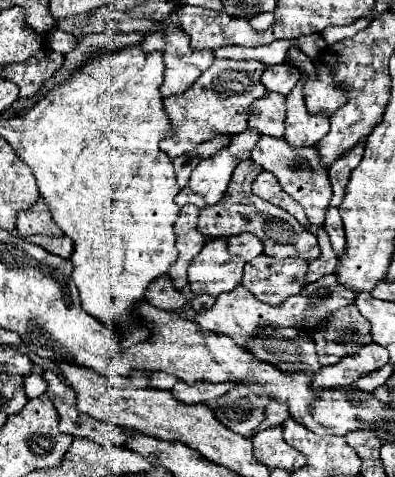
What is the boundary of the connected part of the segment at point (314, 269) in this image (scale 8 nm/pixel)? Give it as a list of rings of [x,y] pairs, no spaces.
[[[323,227],[317,229],[317,237],[319,237],[319,247],[321,247],[321,257],[317,261],[309,263],[309,269],[307,269],[307,275],[305,275],[305,285],[319,281],[325,275],[331,275],[337,267],[337,255],[331,249],[329,235],[323,231]]]

